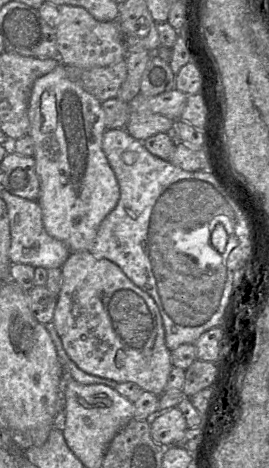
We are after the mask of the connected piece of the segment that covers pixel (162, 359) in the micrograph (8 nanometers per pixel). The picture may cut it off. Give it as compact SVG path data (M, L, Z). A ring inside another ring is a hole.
M87 250L72 252L61 266L62 283L57 297L57 303L53 315L55 329L62 341L63 348L71 360L86 373L113 380L117 383L133 382L141 387L144 391L149 391L156 396L164 392L168 375L172 369L171 350L165 343L165 331L159 309L153 298L146 292L137 287L120 269L119 266L107 259L98 259Z

